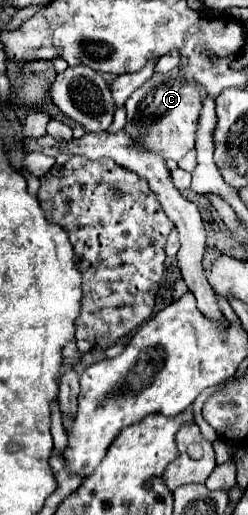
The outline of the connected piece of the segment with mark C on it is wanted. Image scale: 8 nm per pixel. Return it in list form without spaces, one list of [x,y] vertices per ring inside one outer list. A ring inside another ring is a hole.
[[[175,68],[165,74],[163,72],[153,74],[153,78],[147,80],[147,84],[143,84],[143,88],[135,90],[129,96],[125,108],[127,108],[125,130],[135,142],[155,152],[163,152],[165,158],[173,160],[183,158],[195,146],[195,132],[201,112],[201,94],[195,84],[187,82],[181,68]]]

